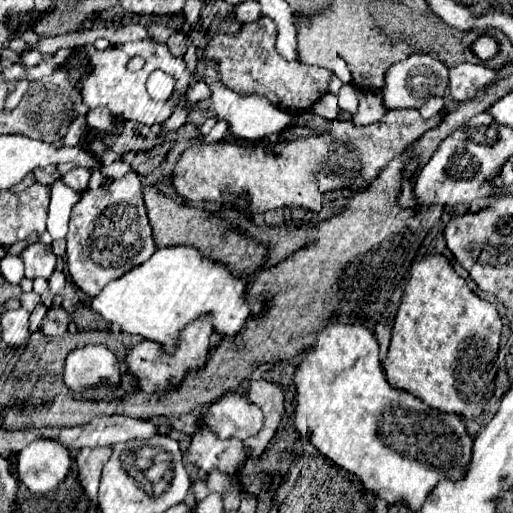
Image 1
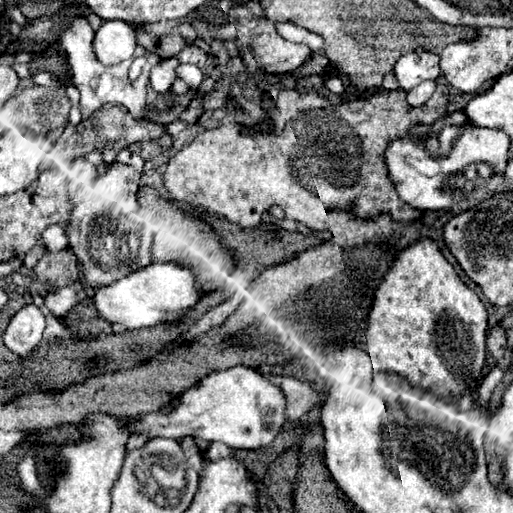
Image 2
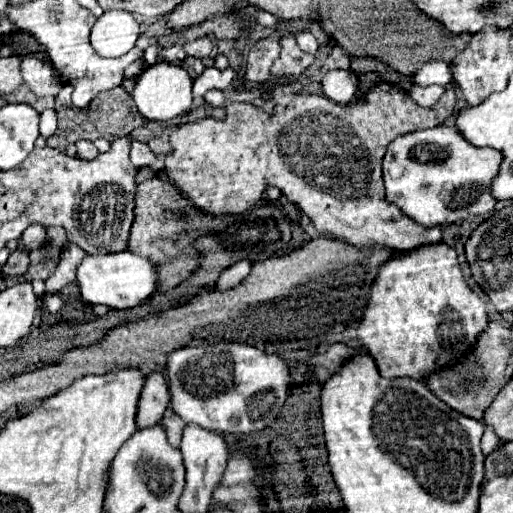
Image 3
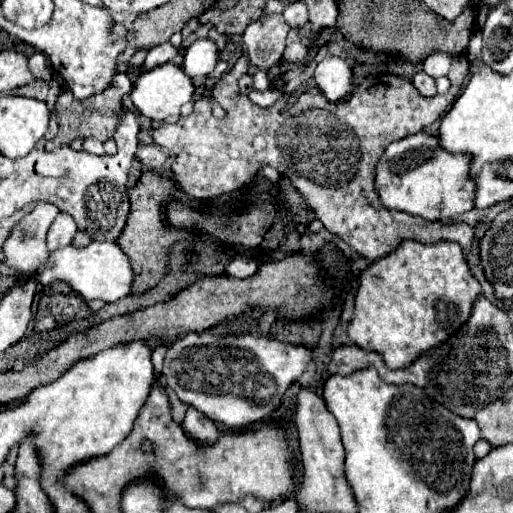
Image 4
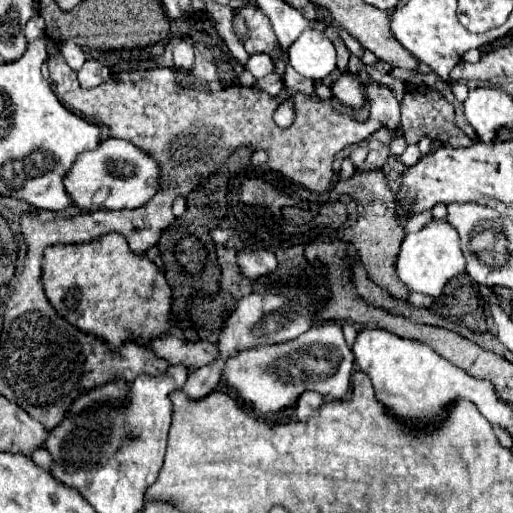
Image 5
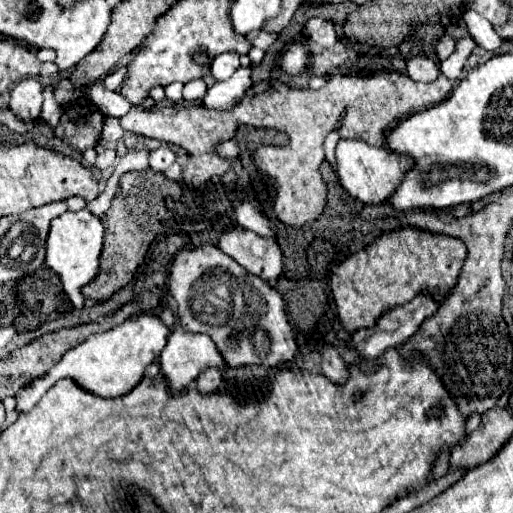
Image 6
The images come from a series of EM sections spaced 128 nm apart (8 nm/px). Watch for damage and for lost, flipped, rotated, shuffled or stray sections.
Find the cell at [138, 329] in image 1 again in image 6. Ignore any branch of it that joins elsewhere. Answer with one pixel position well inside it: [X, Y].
[73, 247]

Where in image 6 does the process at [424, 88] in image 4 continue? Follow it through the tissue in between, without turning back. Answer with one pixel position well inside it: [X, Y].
[424, 70]

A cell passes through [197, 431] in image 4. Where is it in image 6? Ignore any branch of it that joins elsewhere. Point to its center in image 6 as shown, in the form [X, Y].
[211, 379]

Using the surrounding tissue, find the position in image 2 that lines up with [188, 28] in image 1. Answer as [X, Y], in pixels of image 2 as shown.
[189, 28]

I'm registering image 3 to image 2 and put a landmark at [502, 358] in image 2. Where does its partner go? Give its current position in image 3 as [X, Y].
[511, 372]

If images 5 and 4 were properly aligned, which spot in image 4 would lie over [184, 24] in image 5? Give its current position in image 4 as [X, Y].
[328, 24]

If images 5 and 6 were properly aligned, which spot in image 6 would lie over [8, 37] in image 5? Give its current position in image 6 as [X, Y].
[504, 37]

